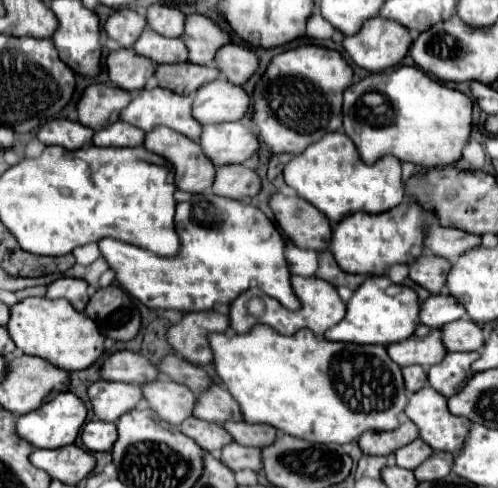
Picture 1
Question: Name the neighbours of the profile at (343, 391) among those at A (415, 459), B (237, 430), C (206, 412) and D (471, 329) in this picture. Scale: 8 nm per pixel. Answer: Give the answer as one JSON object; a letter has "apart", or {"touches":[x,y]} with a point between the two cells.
{"A":"apart","B":{"touches":[261,423]},"C":{"touches":[234,399]},"D":"apart"}

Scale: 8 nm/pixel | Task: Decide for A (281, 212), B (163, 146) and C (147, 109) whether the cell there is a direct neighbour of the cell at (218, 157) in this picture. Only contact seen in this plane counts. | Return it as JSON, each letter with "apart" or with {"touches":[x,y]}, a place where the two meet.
{"A":"apart","B":{"touches":[206,155]},"C":{"touches":[200,133]}}

